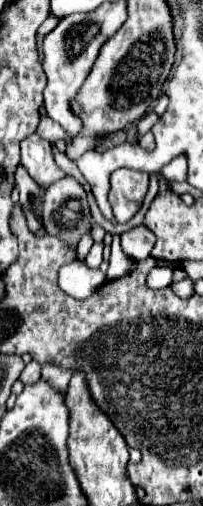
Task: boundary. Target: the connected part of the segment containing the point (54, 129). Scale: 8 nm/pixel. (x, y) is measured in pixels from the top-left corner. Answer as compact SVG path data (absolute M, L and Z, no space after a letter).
M43 117L43 119L41 119L41 123L39 123L39 127L37 127L37 133L39 133L41 137L45 137L47 141L57 141L57 139L67 141L67 133L63 131L63 127L61 127L59 123L51 121L49 117Z

